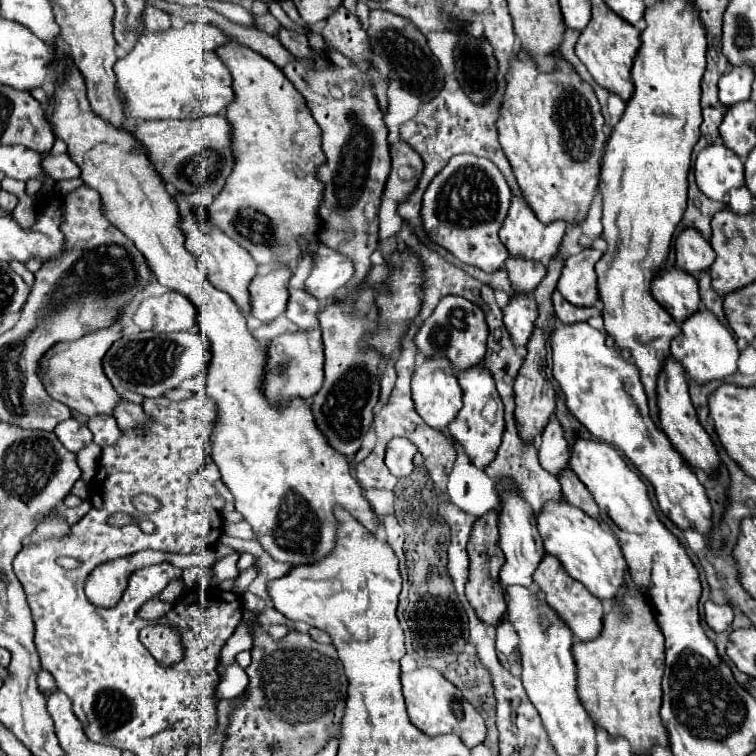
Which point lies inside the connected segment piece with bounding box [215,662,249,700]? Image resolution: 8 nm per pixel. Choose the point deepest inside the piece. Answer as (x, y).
(234, 682)

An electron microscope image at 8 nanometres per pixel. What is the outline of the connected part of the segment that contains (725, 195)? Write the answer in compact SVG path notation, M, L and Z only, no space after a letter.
M711 144L697 154L697 186L717 202L729 202L729 190L745 184L741 158L723 144Z

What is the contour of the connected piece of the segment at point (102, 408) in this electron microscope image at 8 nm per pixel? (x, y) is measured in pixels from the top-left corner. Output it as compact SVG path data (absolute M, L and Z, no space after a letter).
M115 322L113 326L87 334L77 342L61 342L53 346L53 350L49 350L49 354L45 354L45 358L41 360L41 378L45 378L45 388L49 390L49 394L85 416L113 414L113 406L117 404L119 396L103 372L103 356L119 336L121 326L119 322Z

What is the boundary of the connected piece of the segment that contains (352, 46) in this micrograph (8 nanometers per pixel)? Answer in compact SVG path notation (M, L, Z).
M343 4L325 20L323 38L329 48L341 52L343 56L349 56L351 60L363 60L371 62L369 58L369 36L363 30L359 18L349 12Z

